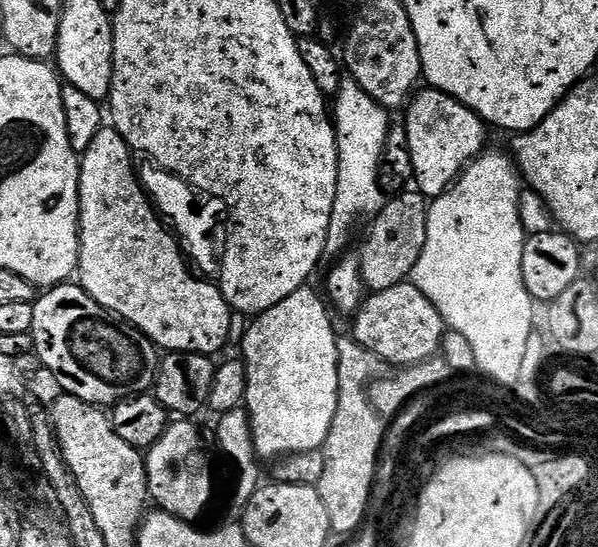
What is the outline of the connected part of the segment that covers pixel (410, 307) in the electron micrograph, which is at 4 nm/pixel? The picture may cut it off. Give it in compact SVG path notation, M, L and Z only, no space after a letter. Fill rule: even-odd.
M409 281L387 287L387 291L369 293L352 318L351 329L352 325L353 340L379 355L379 359L403 366L418 365L421 361L438 356L447 332L445 320L439 315L435 303L431 303L431 299L427 299L418 286Z

